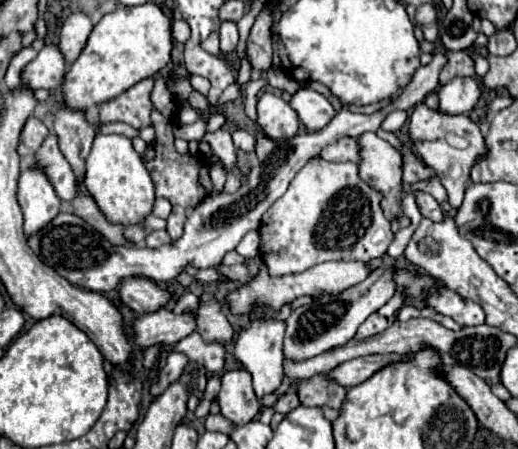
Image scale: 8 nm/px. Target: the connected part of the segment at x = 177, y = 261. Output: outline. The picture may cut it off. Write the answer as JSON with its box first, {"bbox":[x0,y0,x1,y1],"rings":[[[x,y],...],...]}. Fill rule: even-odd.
{"bbox":[27,53,447,291],"rings":[[[435,53],[433,61],[425,67],[419,67],[417,73],[413,75],[413,81],[403,89],[403,93],[385,109],[371,114],[351,113],[349,109],[341,109],[327,127],[315,133],[303,133],[295,135],[293,139],[287,141],[273,141],[269,137],[259,137],[255,151],[259,157],[259,165],[251,169],[249,181],[241,185],[241,189],[233,195],[219,193],[217,197],[211,195],[205,199],[201,205],[197,205],[187,221],[185,221],[185,231],[181,239],[171,241],[169,245],[161,245],[157,249],[147,249],[147,247],[115,247],[111,245],[99,231],[95,231],[89,223],[85,223],[81,217],[73,213],[59,213],[51,225],[43,227],[41,231],[33,233],[27,237],[27,245],[31,247],[45,265],[55,269],[61,277],[65,277],[71,285],[89,289],[89,291],[109,291],[115,289],[125,277],[131,275],[143,275],[155,281],[157,285],[167,283],[175,279],[183,267],[193,265],[197,269],[207,269],[215,267],[221,263],[225,253],[233,251],[237,243],[243,239],[247,231],[253,231],[259,227],[263,213],[287,191],[291,179],[297,175],[297,171],[313,157],[319,157],[319,151],[333,143],[339,141],[341,137],[359,137],[365,131],[377,131],[383,117],[393,111],[393,109],[411,109],[417,103],[421,103],[431,91],[437,87],[439,71],[447,65],[447,57],[443,53]]]}

